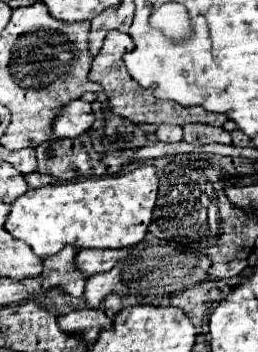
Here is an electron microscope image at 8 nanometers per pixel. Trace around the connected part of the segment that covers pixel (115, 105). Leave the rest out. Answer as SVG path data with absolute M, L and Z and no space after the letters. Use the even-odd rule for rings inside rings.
M110 31L104 39L104 45L98 53L98 57L92 61L92 69L88 79L94 83L100 83L104 87L104 93L108 97L108 103L112 105L112 113L120 115L124 119L130 119L132 123L154 123L154 125L162 125L162 123L170 123L170 125L188 125L188 123L208 123L208 125L218 125L222 127L226 123L226 117L220 113L208 113L202 107L194 105L194 107L182 107L178 103L172 101L160 101L152 95L152 91L144 91L126 71L124 63L122 63L122 55L132 51L134 43L132 37L128 33L122 31Z

